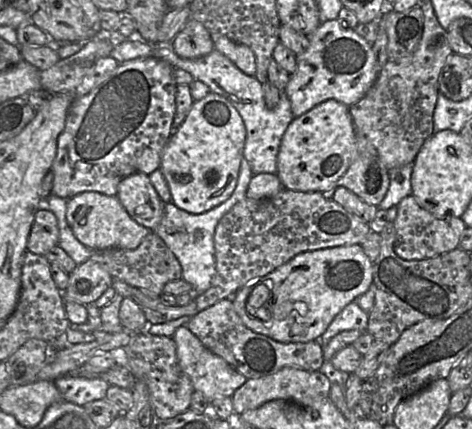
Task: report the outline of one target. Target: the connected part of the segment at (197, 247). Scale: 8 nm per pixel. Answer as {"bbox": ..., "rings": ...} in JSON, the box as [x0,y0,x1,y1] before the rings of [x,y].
{"bbox":[148,157,253,298],"rings":[[[243,157],[237,185],[230,198],[217,207],[198,215],[183,211],[173,203],[170,203],[171,193],[159,169],[153,171],[148,176],[162,202],[167,203],[164,205],[162,220],[153,232],[165,242],[179,261],[182,267],[182,279],[192,286],[193,298],[195,298],[208,290],[211,285],[212,278],[215,274],[215,229],[222,217],[228,213],[235,204],[246,197],[246,191],[253,176],[251,167],[248,161]]]}

